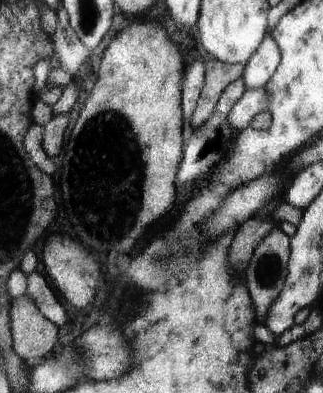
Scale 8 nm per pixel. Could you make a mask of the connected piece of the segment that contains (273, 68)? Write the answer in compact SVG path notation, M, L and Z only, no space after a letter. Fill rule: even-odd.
M272 33L268 34L260 51L251 59L245 71L247 88L267 89L271 79L280 69L283 53Z

